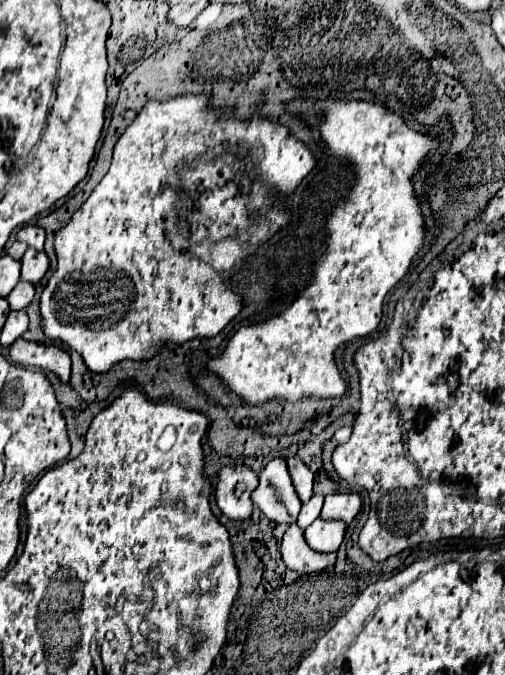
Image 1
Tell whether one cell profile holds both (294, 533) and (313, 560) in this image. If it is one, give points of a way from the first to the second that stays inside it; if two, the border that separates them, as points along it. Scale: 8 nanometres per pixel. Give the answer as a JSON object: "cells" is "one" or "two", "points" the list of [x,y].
{"cells":"one","points":[[299,547]]}

